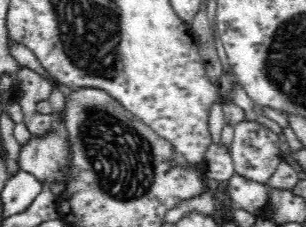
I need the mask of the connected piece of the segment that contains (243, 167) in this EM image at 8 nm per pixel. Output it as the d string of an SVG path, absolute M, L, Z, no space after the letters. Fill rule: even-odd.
M241 121L233 130L234 172L258 184L268 183L283 160L280 150L283 137L260 123L249 121Z

